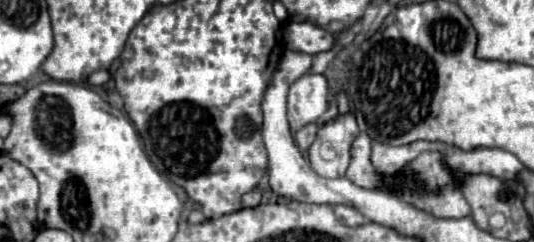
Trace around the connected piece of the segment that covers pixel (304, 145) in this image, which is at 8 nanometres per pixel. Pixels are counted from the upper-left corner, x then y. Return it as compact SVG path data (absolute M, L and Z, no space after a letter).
M307 124L305 128L301 128L297 134L295 134L295 144L299 146L299 150L309 150L309 146L313 144L315 140L315 134L317 134L319 126L317 124Z

